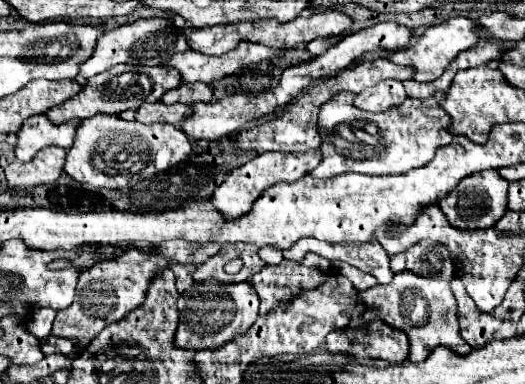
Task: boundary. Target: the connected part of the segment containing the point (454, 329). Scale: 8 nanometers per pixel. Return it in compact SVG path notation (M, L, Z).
M403 270L393 276L389 286L377 284L369 290L357 292L357 306L351 314L349 326L343 330L359 330L377 320L403 330L409 336L409 358L413 362L421 362L423 358L427 358L427 354L435 346L447 346L457 354L467 354L471 350L471 346L461 336L457 300L451 294L447 280L431 280L429 276L419 276L411 270Z

